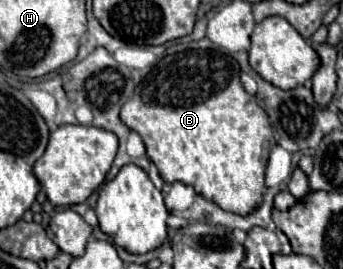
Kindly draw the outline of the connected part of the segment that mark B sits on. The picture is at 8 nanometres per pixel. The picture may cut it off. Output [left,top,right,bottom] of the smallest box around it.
[121,49,275,215]

